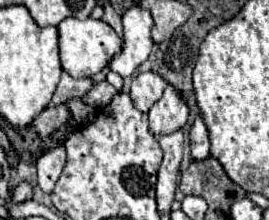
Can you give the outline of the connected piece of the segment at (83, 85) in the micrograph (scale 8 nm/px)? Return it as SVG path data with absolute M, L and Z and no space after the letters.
M63 71L61 81L59 81L59 85L57 85L59 95L55 93L55 97L53 97L53 101L49 103L49 107L53 107L55 103L65 103L65 101L69 101L69 99L83 97L85 91L89 91L89 87L93 87L91 79L73 79L69 73Z

